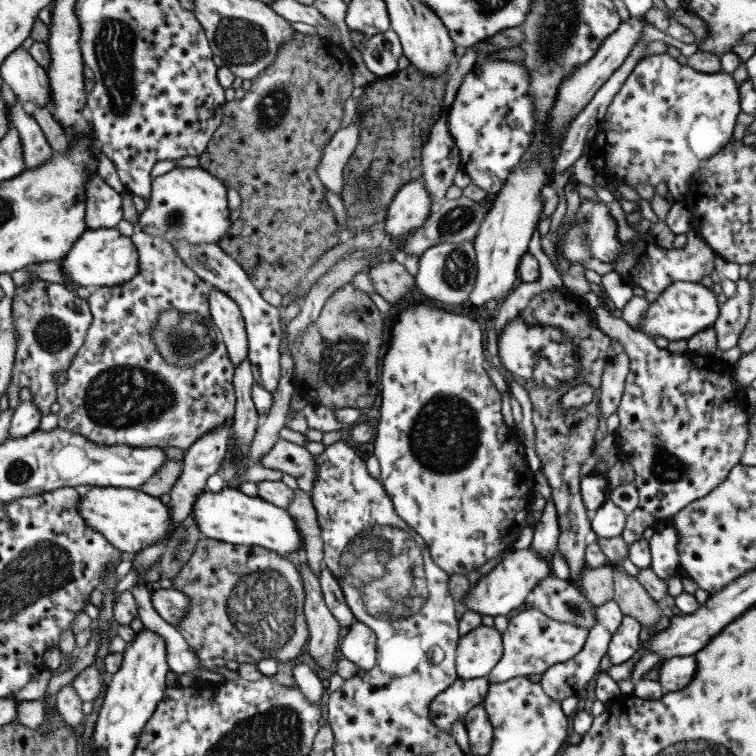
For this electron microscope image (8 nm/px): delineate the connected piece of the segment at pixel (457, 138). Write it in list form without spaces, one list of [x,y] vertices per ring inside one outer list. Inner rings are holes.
[[[485,61],[465,74],[448,113],[448,128],[471,183],[493,197],[528,148],[535,125],[529,72],[523,62]]]

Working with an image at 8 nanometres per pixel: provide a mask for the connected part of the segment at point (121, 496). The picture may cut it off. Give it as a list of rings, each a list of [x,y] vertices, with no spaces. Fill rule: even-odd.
[[[96,486],[81,497],[78,512],[80,518],[104,536],[110,546],[126,555],[134,555],[167,538],[173,519],[166,505],[163,499],[140,489]]]

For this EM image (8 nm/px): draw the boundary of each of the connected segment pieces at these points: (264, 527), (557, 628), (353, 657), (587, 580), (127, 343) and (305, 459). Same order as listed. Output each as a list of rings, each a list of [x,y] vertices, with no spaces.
[[[225,486],[218,493],[208,490],[199,494],[192,507],[192,516],[203,538],[213,538],[232,545],[260,546],[282,557],[303,548],[303,534],[287,510],[258,496],[246,495],[238,488]]]
[[[534,607],[524,609],[509,619],[508,626],[502,633],[502,658],[486,677],[493,682],[500,683],[515,676],[542,675],[550,666],[575,657],[582,650],[588,633],[589,630],[586,628],[574,626],[569,622],[558,622]]]
[[[356,620],[349,627],[346,636],[342,638],[339,653],[359,666],[361,675],[376,668],[376,633],[368,625]]]
[[[614,565],[600,568],[584,567],[581,570],[581,588],[594,606],[602,606],[614,598]]]
[[[139,229],[134,231],[130,237],[132,244],[138,250],[138,275],[128,283],[121,284],[120,286],[108,287],[102,286],[92,289],[90,297],[87,302],[89,303],[89,310],[93,316],[93,321],[89,326],[84,344],[79,348],[79,351],[74,355],[70,367],[66,372],[66,382],[57,387],[57,402],[60,405],[60,411],[57,413],[58,426],[70,432],[76,432],[82,436],[86,436],[90,442],[95,442],[100,446],[114,446],[115,444],[126,444],[132,447],[150,448],[158,447],[164,448],[182,448],[188,450],[201,436],[209,434],[211,430],[215,430],[219,426],[229,422],[233,423],[233,416],[235,413],[235,388],[233,387],[234,380],[234,364],[230,360],[227,348],[222,339],[216,335],[216,343],[212,352],[205,356],[203,360],[194,362],[190,367],[172,367],[166,364],[166,361],[160,356],[155,344],[153,343],[151,332],[157,323],[158,317],[166,310],[178,310],[184,314],[198,314],[205,318],[205,322],[210,319],[210,307],[208,307],[208,298],[212,292],[212,285],[201,280],[176,254],[175,248],[170,243],[164,241],[162,237],[148,235],[141,232]]]
[[[277,440],[267,455],[261,460],[261,466],[280,470],[284,474],[290,474],[296,478],[298,489],[308,492],[314,484],[315,459],[306,447],[288,440]]]

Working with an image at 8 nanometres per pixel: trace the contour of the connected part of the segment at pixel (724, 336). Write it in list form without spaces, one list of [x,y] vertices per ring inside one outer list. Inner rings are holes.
[[[741,278],[736,282],[736,294],[720,304],[718,319],[713,324],[717,348],[722,352],[736,346],[749,320],[752,304],[752,285]]]

